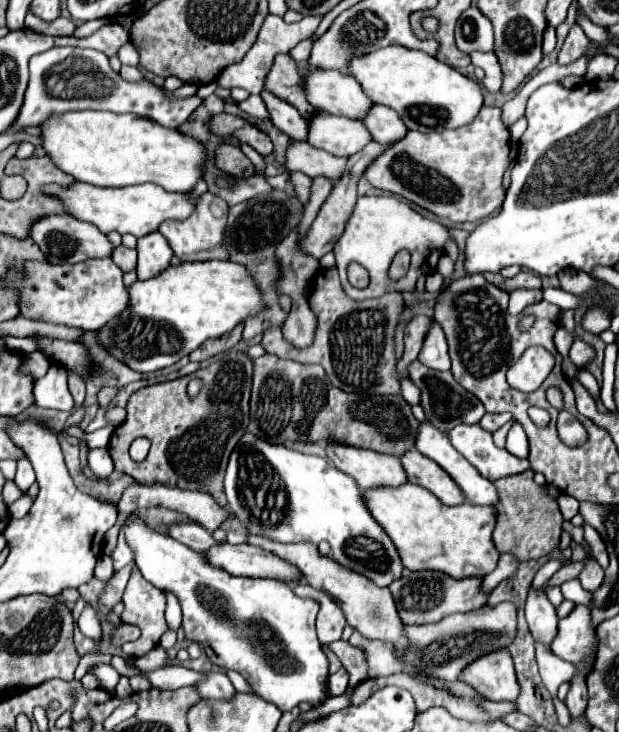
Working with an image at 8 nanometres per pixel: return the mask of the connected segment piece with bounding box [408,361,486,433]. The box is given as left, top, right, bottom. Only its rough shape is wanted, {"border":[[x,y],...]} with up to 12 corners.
{"border":[[420,361],[408,375],[426,421],[442,433],[480,423],[486,409],[450,371]]}

